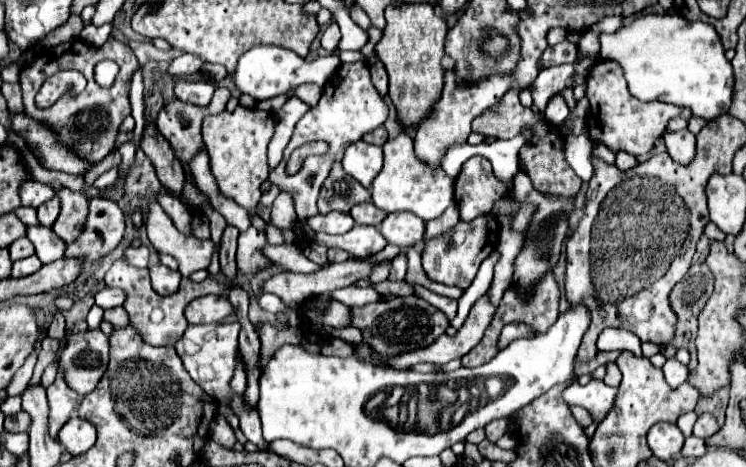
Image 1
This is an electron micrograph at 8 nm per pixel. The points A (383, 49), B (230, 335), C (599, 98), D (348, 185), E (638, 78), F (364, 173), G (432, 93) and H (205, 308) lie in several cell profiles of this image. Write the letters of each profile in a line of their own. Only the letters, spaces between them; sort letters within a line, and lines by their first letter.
A G
B
C
D
E
F
H

